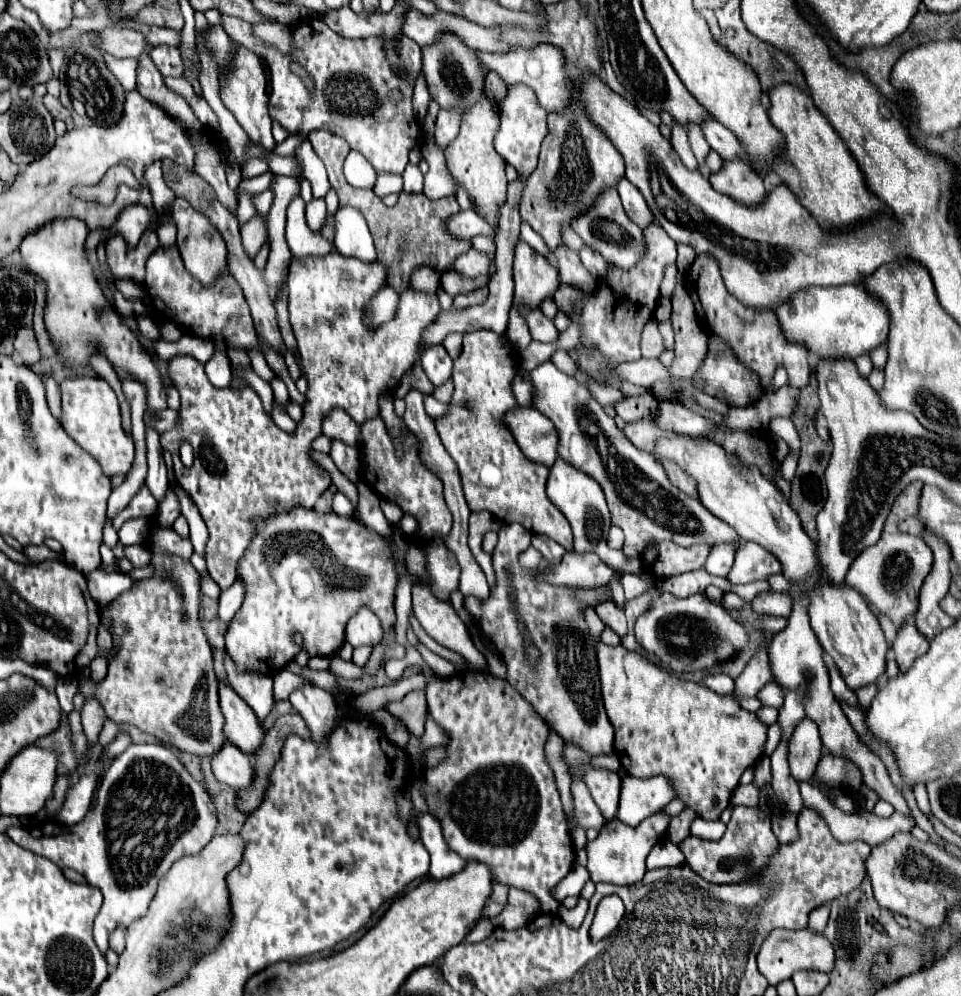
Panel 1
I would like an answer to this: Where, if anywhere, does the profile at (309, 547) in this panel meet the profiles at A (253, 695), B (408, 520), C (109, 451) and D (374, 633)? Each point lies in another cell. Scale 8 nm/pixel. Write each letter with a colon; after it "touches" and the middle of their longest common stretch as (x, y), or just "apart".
A: touches (246, 671)
B: touches (403, 532)
C: apart
D: touches (357, 613)

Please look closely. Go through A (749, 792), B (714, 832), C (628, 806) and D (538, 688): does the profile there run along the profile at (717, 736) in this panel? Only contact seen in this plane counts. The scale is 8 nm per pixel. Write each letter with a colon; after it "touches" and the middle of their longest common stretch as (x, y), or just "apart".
A: touches (732, 792)
B: touches (707, 819)
C: touches (657, 774)
D: touches (602, 698)

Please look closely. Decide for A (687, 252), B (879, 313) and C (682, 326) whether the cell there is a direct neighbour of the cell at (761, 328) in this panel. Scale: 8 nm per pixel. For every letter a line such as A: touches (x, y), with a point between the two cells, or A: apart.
A: touches (692, 264)
B: touches (796, 341)
C: touches (694, 307)

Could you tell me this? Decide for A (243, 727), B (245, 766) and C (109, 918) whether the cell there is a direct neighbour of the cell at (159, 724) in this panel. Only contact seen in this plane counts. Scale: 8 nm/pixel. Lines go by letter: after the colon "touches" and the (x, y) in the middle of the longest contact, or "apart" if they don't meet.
A: touches (221, 711)
B: touches (219, 750)
C: touches (167, 744)

